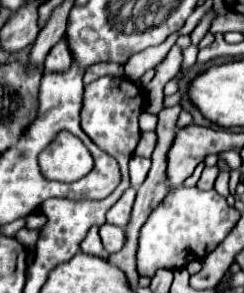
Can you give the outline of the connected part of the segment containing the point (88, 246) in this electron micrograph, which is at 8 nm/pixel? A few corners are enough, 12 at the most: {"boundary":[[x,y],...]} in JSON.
{"boundary":[[95,225],[80,243],[80,250],[97,256],[108,257]]}

